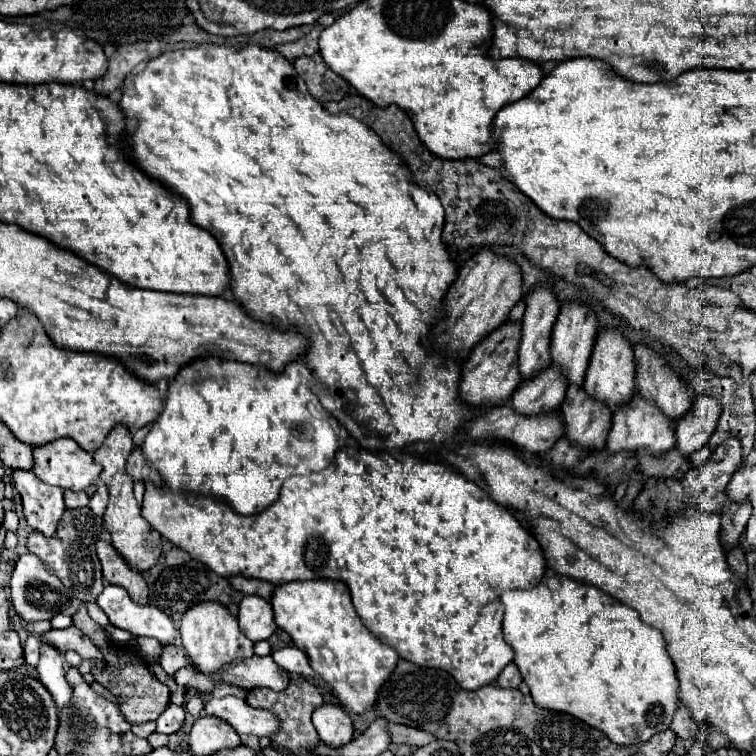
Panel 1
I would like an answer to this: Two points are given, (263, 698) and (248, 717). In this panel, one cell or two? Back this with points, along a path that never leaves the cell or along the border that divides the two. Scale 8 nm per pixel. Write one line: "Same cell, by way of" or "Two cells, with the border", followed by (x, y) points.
Two cells, with the border (245, 699), (245, 701), (251, 707), (272, 711), (279, 718), (281, 728), (279, 729), (278, 733), (275, 733), (274, 736), (271, 737), (271, 739)

